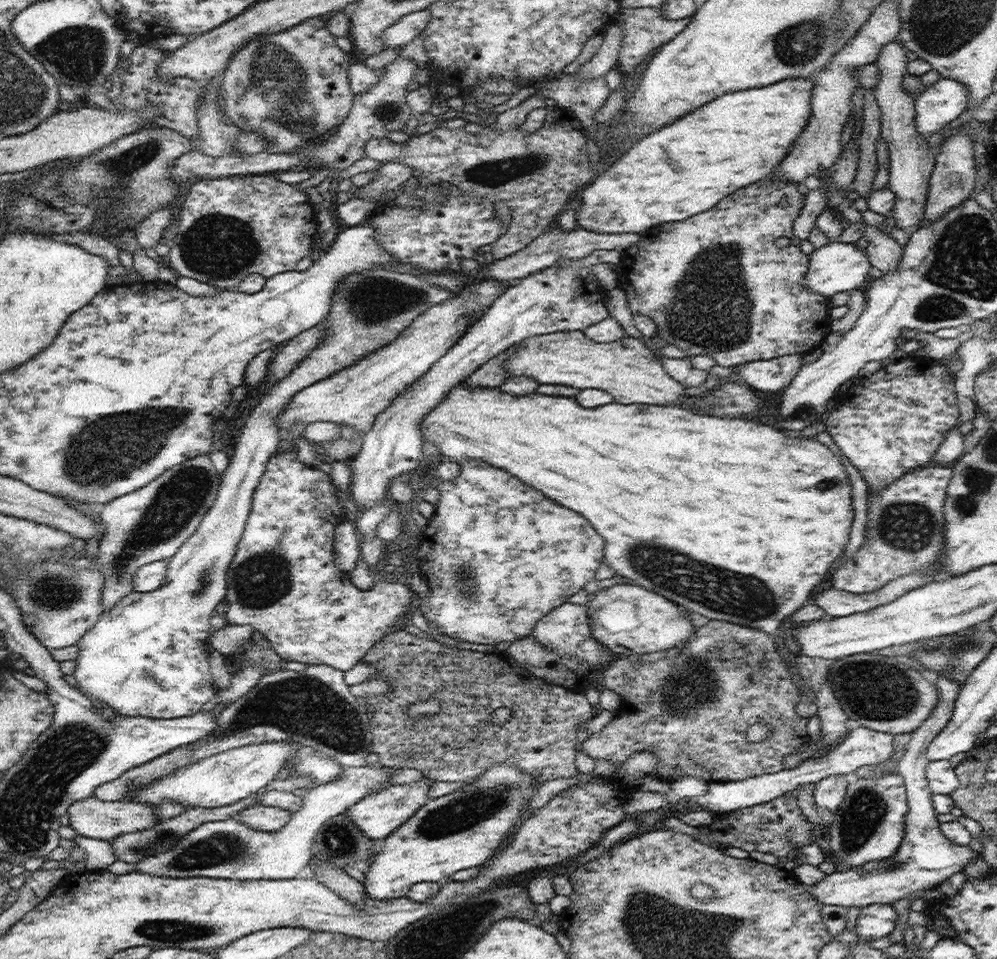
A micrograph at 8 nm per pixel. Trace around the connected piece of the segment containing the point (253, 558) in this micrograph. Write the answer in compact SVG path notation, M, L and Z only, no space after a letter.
M297 453L271 457L253 495L242 540L227 572L227 622L247 624L271 642L271 647L287 661L307 665L326 664L346 672L362 662L363 656L396 622L409 618L416 593L408 583L377 580L370 590L358 590L350 574L335 565L334 529L345 521L344 503L338 498L331 476L304 465Z

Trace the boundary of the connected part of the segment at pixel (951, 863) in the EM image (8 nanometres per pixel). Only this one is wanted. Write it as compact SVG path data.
M938 675L936 688L939 692L938 704L931 715L912 733L911 741L905 746L906 752L899 760L895 772L903 776L907 792L908 814L905 816L905 833L895 855L886 860L871 860L859 867L839 869L817 882L811 892L822 906L832 904L864 908L869 904L893 904L904 900L909 894L920 890L937 887L953 874L964 872L966 866L977 860L977 853L968 845L960 846L948 840L941 831L941 823L936 819L932 804L932 792L925 777L925 768L929 763L925 752L928 745L936 739L948 724L954 712L955 702L961 689L958 681L946 675Z

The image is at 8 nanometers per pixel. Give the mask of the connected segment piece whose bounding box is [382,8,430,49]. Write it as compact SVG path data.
M430 8L402 16L398 22L383 32L384 47L386 49L404 47L421 34L428 22L430 22Z

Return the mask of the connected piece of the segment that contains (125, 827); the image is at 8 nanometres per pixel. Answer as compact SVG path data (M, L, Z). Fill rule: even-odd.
M89 796L86 800L77 800L68 807L69 825L80 836L112 841L121 834L130 834L139 830L146 830L158 824L160 819L154 805L134 801L104 802L98 797Z

